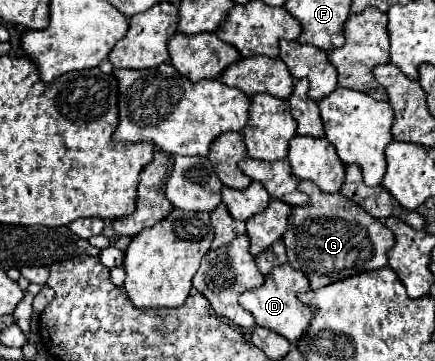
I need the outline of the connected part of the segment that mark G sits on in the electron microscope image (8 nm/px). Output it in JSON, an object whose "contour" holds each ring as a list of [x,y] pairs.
{"contour":[[[302,180],[298,188],[310,196],[310,202],[290,210],[290,226],[282,240],[286,244],[288,264],[306,274],[312,290],[360,272],[388,266],[386,252],[394,246],[394,234],[390,234],[380,220],[366,214],[362,206],[340,192],[326,194],[318,190],[318,186],[310,180]]]}

